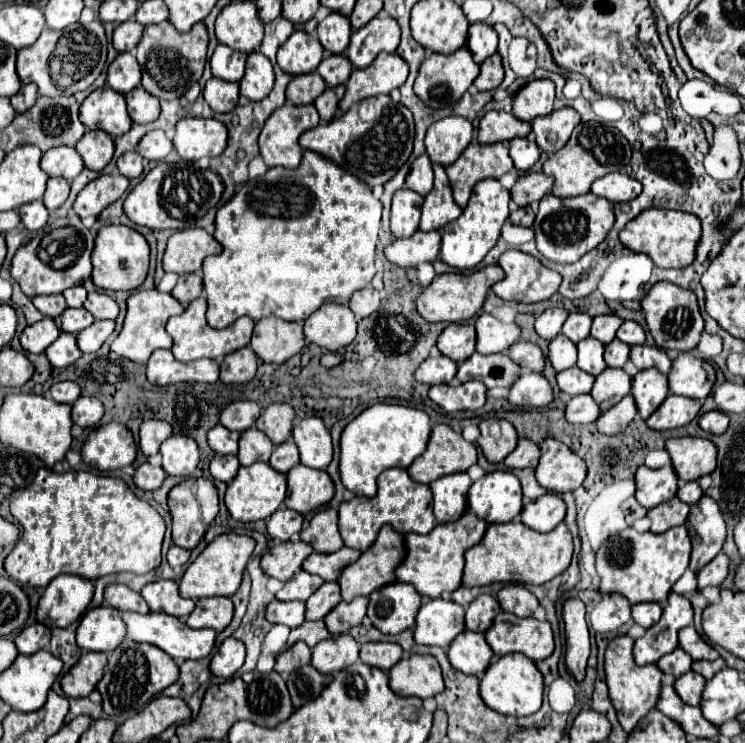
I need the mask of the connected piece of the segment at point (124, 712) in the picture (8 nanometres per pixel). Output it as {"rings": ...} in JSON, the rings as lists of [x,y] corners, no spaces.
{"rings":[[[125,639],[119,647],[115,647],[109,655],[109,663],[105,667],[103,679],[97,683],[97,691],[103,697],[103,711],[109,717],[117,717],[117,721],[125,721],[137,715],[153,697],[157,697],[165,687],[173,685],[179,679],[179,667],[165,651],[157,651],[157,647],[149,647],[149,643],[133,643]]]}

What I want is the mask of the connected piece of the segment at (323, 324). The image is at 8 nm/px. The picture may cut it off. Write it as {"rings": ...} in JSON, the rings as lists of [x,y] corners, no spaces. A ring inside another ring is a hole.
{"rings":[[[325,303],[305,321],[307,341],[337,351],[347,347],[357,335],[357,321],[347,305]]]}

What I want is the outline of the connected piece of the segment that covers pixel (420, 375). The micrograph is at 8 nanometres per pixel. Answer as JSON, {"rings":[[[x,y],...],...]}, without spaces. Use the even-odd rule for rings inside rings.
{"rings":[[[437,355],[421,363],[421,367],[415,371],[415,379],[427,385],[437,385],[453,381],[455,373],[457,373],[457,363],[445,355]]]}

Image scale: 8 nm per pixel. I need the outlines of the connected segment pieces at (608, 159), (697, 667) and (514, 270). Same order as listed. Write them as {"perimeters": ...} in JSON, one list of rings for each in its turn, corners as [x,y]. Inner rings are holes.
{"perimeters":[[[[591,121],[591,123],[579,123],[575,127],[567,145],[557,153],[553,153],[543,163],[543,173],[555,179],[551,193],[559,199],[565,199],[565,197],[577,197],[577,195],[589,193],[591,183],[595,179],[613,171],[625,171],[629,161],[631,161],[629,141],[615,127]]],[[[719,657],[719,659],[715,659],[715,661],[693,661],[693,671],[695,673],[699,673],[699,675],[703,675],[705,679],[711,679],[717,671],[721,671],[725,667],[725,661]]],[[[505,251],[499,257],[499,265],[505,271],[505,279],[493,285],[493,293],[503,301],[537,303],[557,293],[561,275],[547,269],[537,257],[523,251]]]]}

